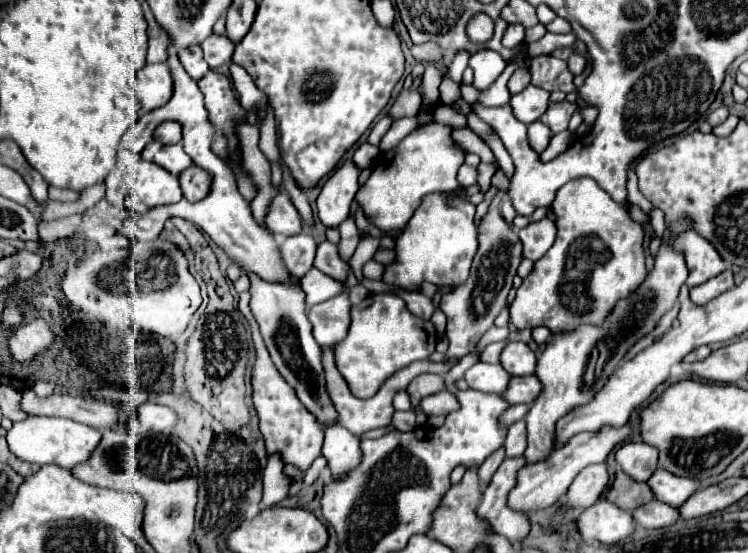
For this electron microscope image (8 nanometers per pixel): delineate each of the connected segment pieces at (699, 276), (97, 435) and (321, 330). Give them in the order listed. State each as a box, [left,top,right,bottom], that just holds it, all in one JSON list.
[[674,230,726,288],[6,416,102,468],[308,269,356,350]]

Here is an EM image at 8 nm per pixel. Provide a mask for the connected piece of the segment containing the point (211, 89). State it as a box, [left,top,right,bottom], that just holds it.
[198,70,246,140]

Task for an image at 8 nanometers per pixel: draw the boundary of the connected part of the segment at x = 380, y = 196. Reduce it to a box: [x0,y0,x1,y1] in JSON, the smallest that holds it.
[356,122,464,232]

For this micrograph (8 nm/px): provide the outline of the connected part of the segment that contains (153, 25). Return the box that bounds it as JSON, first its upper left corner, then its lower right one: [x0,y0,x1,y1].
[142,4,170,62]

